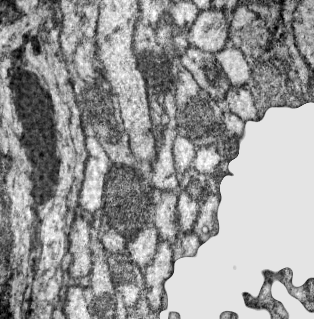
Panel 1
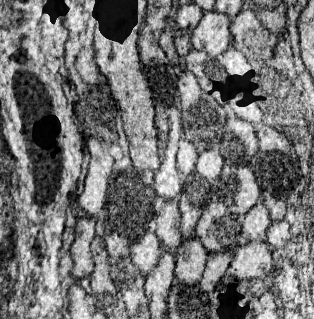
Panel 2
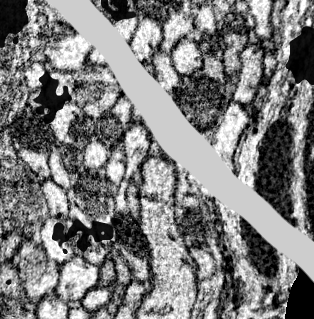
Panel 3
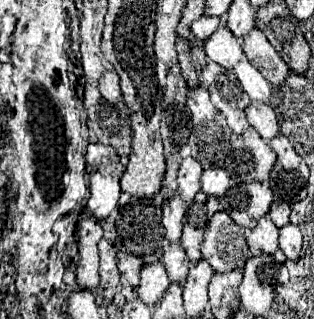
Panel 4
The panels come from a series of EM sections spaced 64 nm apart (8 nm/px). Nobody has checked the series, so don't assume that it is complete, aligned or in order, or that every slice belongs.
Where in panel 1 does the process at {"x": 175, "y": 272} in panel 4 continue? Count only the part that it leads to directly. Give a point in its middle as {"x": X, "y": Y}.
{"x": 166, "y": 219}

